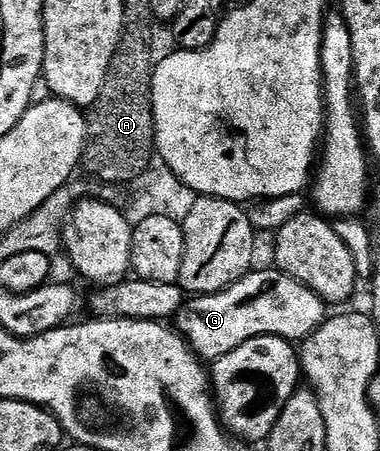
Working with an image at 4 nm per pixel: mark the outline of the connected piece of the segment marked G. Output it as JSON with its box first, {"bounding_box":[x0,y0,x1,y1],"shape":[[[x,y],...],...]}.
{"bounding_box":[176,270,328,361],"shape":[[[252,270],[220,293],[189,299],[176,317],[177,331],[201,359],[217,361],[240,344],[260,335],[280,335],[300,342],[309,338],[328,317],[328,306],[318,294],[281,271]]]}

